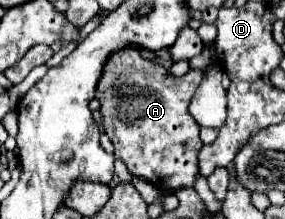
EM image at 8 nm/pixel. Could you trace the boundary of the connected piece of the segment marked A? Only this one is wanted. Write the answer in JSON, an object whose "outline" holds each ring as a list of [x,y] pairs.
{"outline":[[[135,46],[117,50],[115,54],[111,54],[111,58],[107,58],[103,66],[95,98],[101,104],[105,134],[115,146],[115,156],[125,162],[125,166],[133,176],[141,176],[149,180],[155,188],[167,190],[167,192],[173,192],[179,188],[193,188],[199,176],[197,154],[203,142],[199,138],[199,124],[191,118],[187,108],[201,82],[201,70],[189,70],[185,76],[175,78],[161,64],[147,62],[147,58],[139,54],[139,50],[141,48],[135,48]]]}

